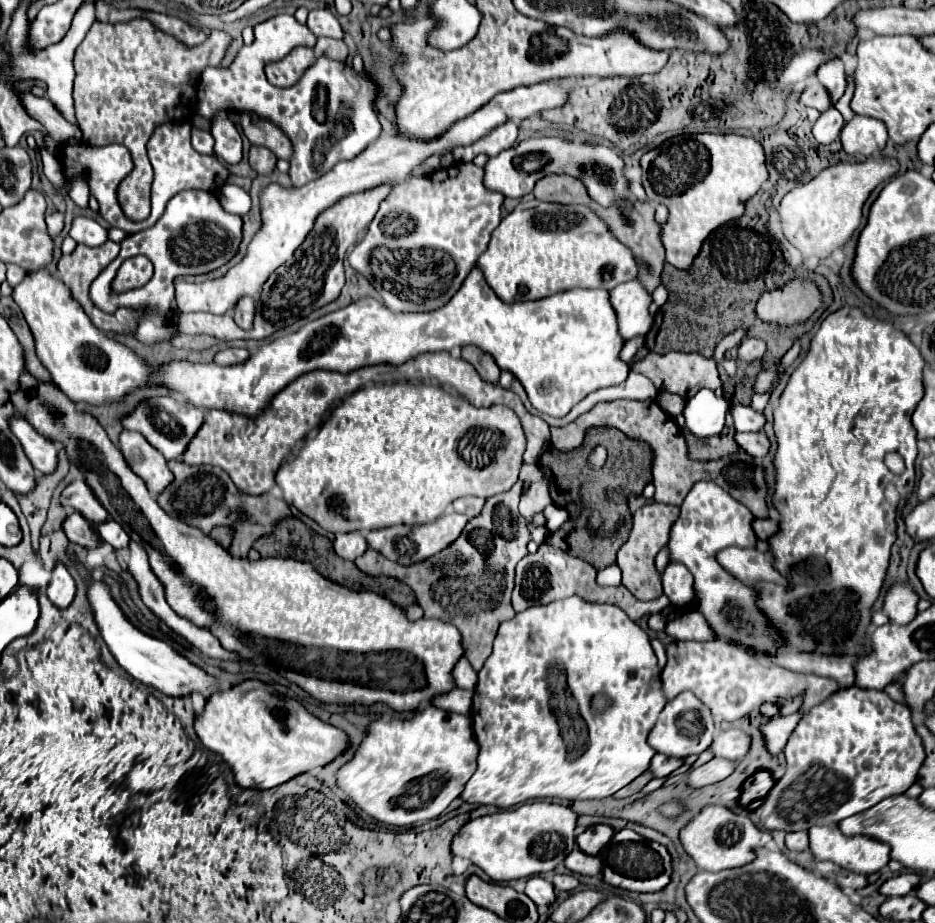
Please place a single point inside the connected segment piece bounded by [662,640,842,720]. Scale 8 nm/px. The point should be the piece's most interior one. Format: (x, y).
(727, 679)

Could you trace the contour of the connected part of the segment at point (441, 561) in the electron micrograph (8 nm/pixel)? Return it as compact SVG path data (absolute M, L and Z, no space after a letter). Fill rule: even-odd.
M520 480L508 492L488 498L486 504L482 498L474 496L458 498L452 504L454 510L472 520L466 524L454 544L450 544L430 560L412 566L400 566L398 562L390 562L374 550L366 550L364 556L356 560L356 566L364 574L392 576L408 584L424 610L424 618L438 618L442 622L454 624L464 638L464 656L476 672L484 666L486 658L492 652L492 642L498 626L504 620L514 618L516 614L510 604L514 588L514 568L526 556L526 544L530 542L530 532L528 528L524 532L524 518L518 512L518 502Z

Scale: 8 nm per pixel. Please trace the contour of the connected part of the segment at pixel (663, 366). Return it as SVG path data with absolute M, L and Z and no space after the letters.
M648 352L648 356L644 360L640 360L638 364L634 364L632 370L648 376L658 390L668 390L672 394L680 394L684 400L690 400L702 388L710 388L710 390L720 388L716 360L704 358L704 356L694 354L694 352L690 352L690 354L686 354L686 352L670 352L670 354Z

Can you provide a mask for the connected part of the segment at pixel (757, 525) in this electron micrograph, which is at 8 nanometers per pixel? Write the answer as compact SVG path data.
M756 518L752 522L752 530L758 540L766 540L766 536L772 536L778 530L778 522L774 518Z

